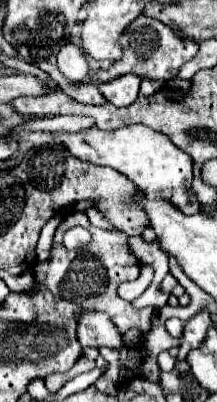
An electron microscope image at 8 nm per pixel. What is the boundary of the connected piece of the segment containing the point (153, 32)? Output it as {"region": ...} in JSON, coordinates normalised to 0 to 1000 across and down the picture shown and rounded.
{"region":[[[691,42],[618,47],[608,62],[590,62],[581,77],[562,82],[562,92],[544,97],[544,112],[562,117],[562,147],[516,157],[507,172],[452,172],[424,206],[470,211],[488,201],[516,201],[525,192],[581,187],[581,182],[618,182],[645,197],[783,201],[820,187],[829,167],[912,132],[912,117],[922,117],[912,102],[820,92],[820,82],[802,82],[802,72],[783,72],[774,62],[756,62],[719,47],[691,47]]]}

